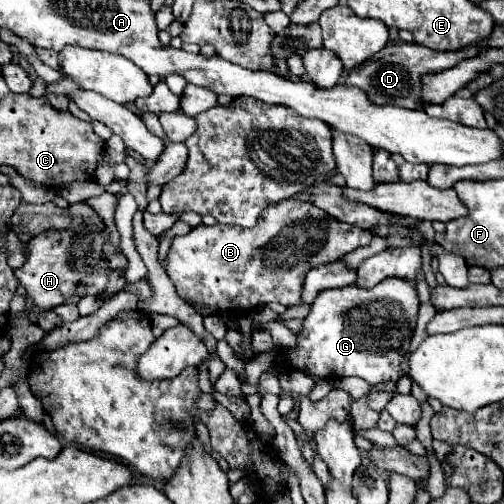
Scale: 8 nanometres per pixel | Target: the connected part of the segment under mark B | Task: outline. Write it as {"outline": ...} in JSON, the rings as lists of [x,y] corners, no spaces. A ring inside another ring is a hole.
{"outline":[[[289,199],[285,203],[277,203],[277,207],[267,207],[257,227],[251,229],[225,227],[221,223],[207,227],[201,223],[195,229],[191,229],[187,235],[175,237],[165,257],[163,269],[171,277],[179,297],[185,299],[185,303],[193,307],[207,307],[215,313],[247,315],[253,309],[257,309],[257,305],[263,307],[271,301],[279,301],[285,307],[297,305],[301,301],[301,287],[307,271],[337,261],[345,253],[355,251],[357,247],[369,245],[371,237],[373,237],[371,231],[365,231],[361,227],[349,227],[311,203]]]}

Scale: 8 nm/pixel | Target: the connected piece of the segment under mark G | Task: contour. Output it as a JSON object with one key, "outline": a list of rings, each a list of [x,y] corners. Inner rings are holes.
{"outline":[[[387,279],[369,291],[361,291],[361,287],[353,285],[337,291],[321,291],[311,303],[301,331],[295,333],[297,343],[285,347],[285,353],[279,351],[275,363],[283,365],[291,361],[291,367],[319,379],[355,375],[371,385],[397,381],[401,377],[399,365],[417,325],[417,311],[417,289],[409,287],[409,283],[401,283],[401,279]]]}

